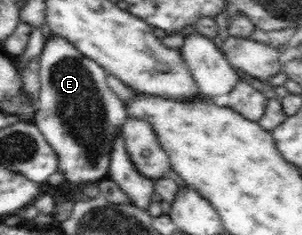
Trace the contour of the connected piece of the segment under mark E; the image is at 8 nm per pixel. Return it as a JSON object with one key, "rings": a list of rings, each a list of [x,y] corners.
{"rings":[[[53,33],[51,39],[45,39],[39,57],[40,92],[34,123],[58,155],[58,169],[72,189],[71,195],[79,200],[81,190],[108,177],[116,136],[128,116],[127,106],[106,84],[105,68],[86,58],[63,35]]]}

